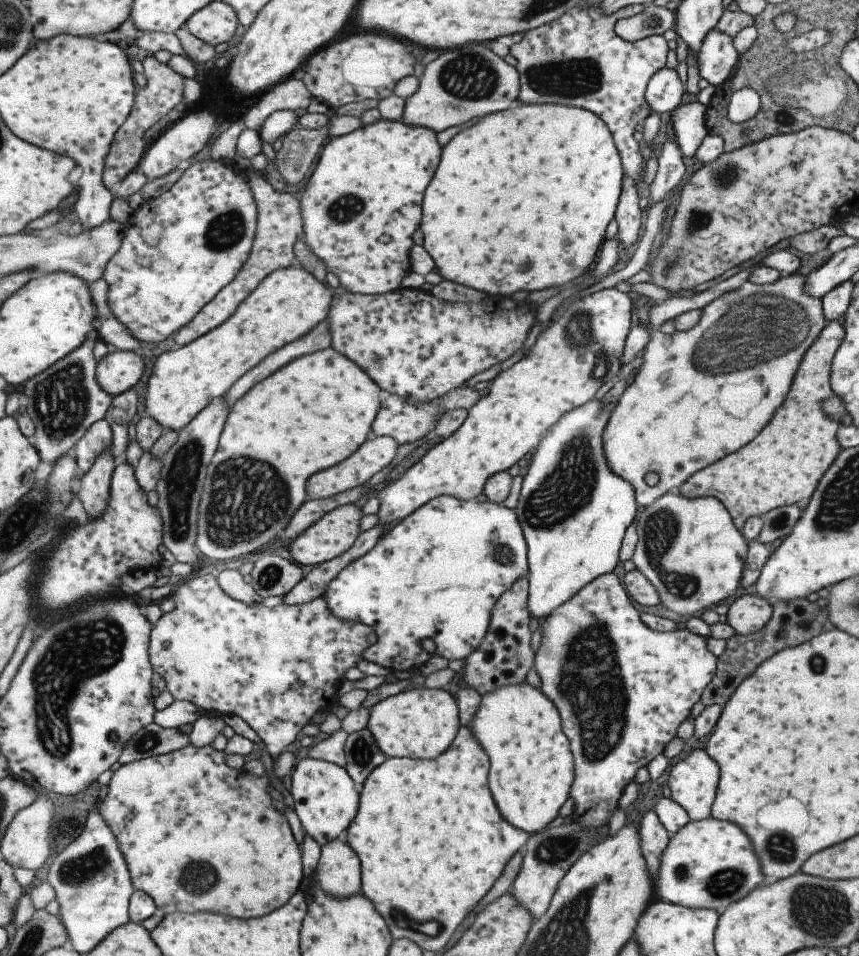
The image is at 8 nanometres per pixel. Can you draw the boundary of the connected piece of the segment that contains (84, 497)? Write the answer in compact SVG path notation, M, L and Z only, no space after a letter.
M111 448L97 457L93 468L84 473L77 495L89 520L106 513L112 497L112 476L116 466Z

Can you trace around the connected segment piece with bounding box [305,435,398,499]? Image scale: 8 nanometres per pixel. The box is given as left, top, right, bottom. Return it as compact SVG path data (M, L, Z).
M370 435L345 460L312 474L305 483L307 499L324 499L363 485L375 472L385 468L397 452L398 444L388 436Z

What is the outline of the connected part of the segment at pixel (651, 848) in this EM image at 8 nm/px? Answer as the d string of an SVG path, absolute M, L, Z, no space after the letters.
M646 812L638 824L640 851L646 862L646 870L654 879L660 865L660 856L670 835L663 828L654 812Z

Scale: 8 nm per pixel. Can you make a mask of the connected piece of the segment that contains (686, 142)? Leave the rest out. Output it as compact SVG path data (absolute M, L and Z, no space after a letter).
M704 100L679 103L670 112L672 133L677 137L677 145L683 157L693 157L696 146L705 136L704 114L706 103Z

